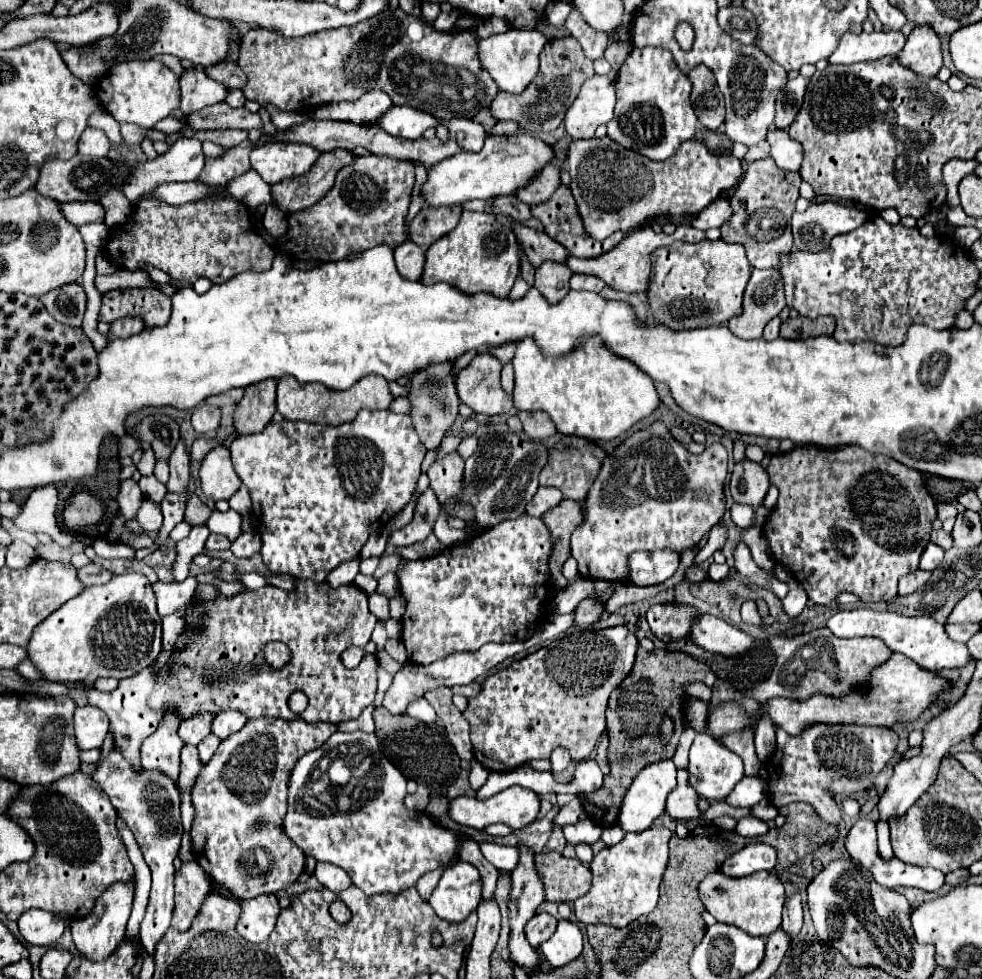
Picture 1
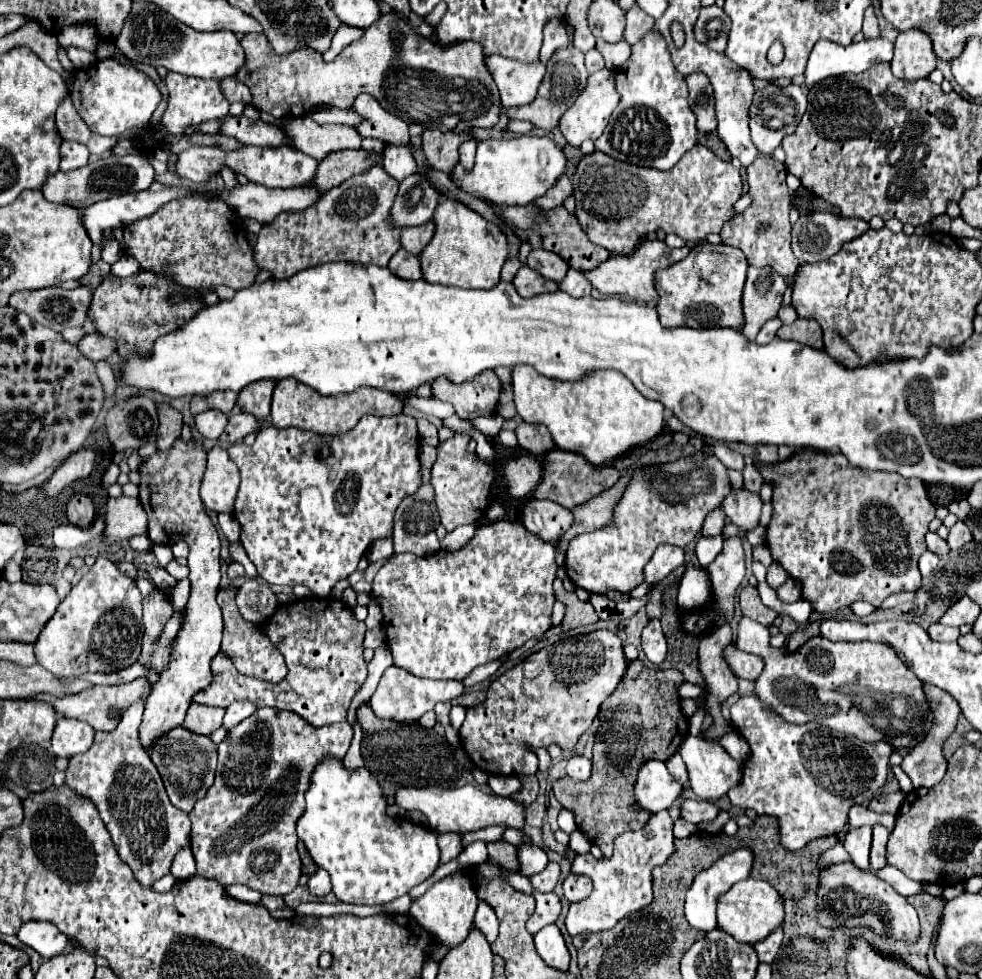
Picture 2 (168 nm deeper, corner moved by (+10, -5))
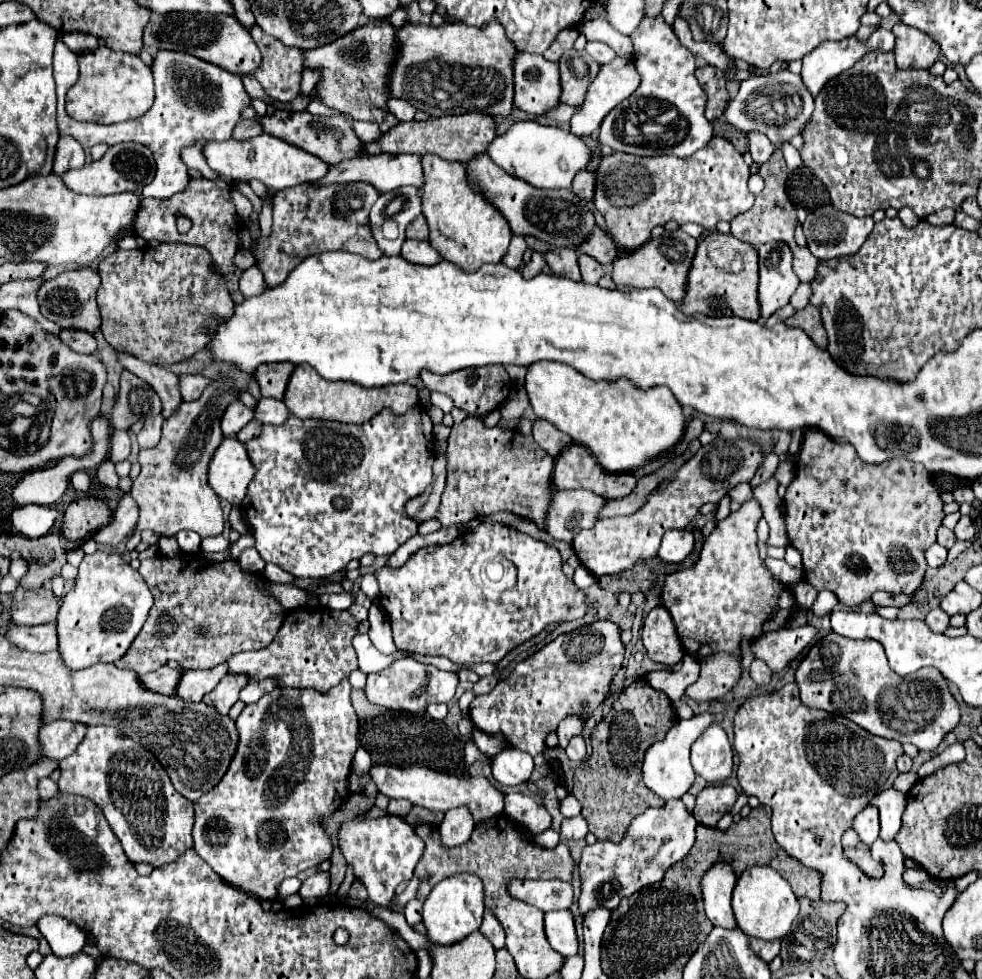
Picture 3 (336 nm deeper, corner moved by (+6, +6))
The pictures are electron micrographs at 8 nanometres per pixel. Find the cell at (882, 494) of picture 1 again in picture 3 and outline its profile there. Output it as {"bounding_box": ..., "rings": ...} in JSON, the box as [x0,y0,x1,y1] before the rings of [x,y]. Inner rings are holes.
{"bounding_box":[785,429,943,607],"rings":[[[809,429],[805,431],[803,437],[803,445],[801,451],[797,455],[797,473],[795,479],[789,483],[787,493],[785,493],[785,523],[787,523],[787,537],[789,537],[789,545],[795,547],[801,555],[803,555],[803,567],[805,567],[805,581],[809,585],[813,585],[817,591],[821,589],[829,589],[831,593],[835,593],[835,597],[839,599],[841,605],[845,607],[855,607],[861,601],[869,599],[875,591],[891,591],[891,593],[909,593],[913,595],[925,577],[925,569],[927,569],[927,561],[925,561],[925,549],[929,545],[935,543],[935,531],[943,521],[943,501],[941,501],[941,493],[935,489],[935,485],[929,479],[927,469],[923,469],[923,465],[909,461],[905,457],[899,459],[891,459],[887,463],[881,465],[867,465],[863,463],[857,453],[855,447],[851,447],[849,443],[837,443],[831,437],[827,437],[825,433],[817,431],[817,429]]]}

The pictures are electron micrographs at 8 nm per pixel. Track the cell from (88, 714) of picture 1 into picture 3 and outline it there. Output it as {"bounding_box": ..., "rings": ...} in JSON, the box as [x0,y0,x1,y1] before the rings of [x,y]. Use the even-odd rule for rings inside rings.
{"bounding_box":[39,721,87,761],"rings":[[[51,721],[43,723],[39,739],[43,745],[43,757],[61,761],[69,757],[87,733],[87,725],[75,721]]]}

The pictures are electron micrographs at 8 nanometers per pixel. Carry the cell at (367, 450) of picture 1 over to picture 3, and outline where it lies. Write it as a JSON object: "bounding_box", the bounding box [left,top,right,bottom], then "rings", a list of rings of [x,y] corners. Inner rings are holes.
{"bounding_box":[241,405,435,579],"rings":[[[415,405],[413,409],[409,409],[403,415],[395,415],[395,413],[391,413],[391,409],[381,409],[377,413],[377,417],[371,417],[369,421],[365,421],[361,425],[345,425],[345,423],[337,423],[337,421],[315,421],[315,419],[303,421],[303,419],[297,419],[291,415],[283,425],[277,425],[277,427],[263,425],[261,435],[247,441],[245,449],[255,467],[255,477],[251,479],[251,485],[247,487],[241,509],[247,515],[247,521],[251,525],[251,533],[255,537],[255,549],[259,551],[259,555],[265,561],[279,565],[283,571],[291,573],[293,577],[315,577],[315,579],[329,577],[331,573],[343,569],[351,559],[361,559],[369,551],[375,555],[391,555],[399,545],[403,545],[409,537],[413,537],[417,533],[417,521],[407,517],[403,505],[407,499],[423,493],[423,489],[431,483],[431,475],[433,475],[431,473],[433,461],[435,461],[433,423],[423,407]]]}

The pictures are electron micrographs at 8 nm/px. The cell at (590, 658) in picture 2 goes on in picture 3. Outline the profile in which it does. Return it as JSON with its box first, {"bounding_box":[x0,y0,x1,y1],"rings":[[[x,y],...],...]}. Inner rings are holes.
{"bounding_box":[469,619,623,757],"rings":[[[603,619],[583,625],[559,635],[525,661],[519,661],[509,679],[499,681],[491,693],[473,699],[469,717],[483,733],[503,735],[509,747],[535,757],[545,749],[545,737],[557,729],[559,721],[571,715],[589,721],[595,707],[605,699],[611,679],[623,667],[623,659],[621,629],[613,621]]]}

